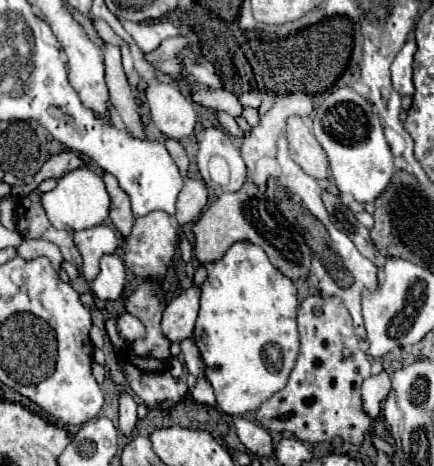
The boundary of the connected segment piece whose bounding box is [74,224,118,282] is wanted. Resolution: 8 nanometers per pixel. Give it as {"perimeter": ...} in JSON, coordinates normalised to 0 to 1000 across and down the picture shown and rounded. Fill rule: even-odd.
{"perimeter":[[[217,485],[171,502],[171,524],[189,545],[184,588],[198,605],[212,605],[226,592],[226,562],[240,545],[258,545],[272,532],[272,511],[249,485]]]}

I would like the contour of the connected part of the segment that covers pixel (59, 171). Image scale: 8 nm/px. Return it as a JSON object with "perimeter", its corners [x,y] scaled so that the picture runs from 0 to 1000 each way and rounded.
{"perimeter":[[[143,326],[143,330],[134,330],[134,335],[120,335],[120,339],[97,356],[97,365],[78,378],[78,395],[88,399],[88,395],[92,395],[97,386],[106,386],[106,382],[138,382],[143,373],[152,373],[152,369],[180,361],[180,356],[189,356],[189,343],[184,343],[171,326]]]}

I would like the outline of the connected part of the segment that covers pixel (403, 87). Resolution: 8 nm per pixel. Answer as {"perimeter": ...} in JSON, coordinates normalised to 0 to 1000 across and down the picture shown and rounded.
{"perimeter":[[[945,77],[917,120],[903,133],[903,185],[917,193],[922,206],[949,206],[954,185],[949,185],[949,124],[959,112],[959,86]]]}

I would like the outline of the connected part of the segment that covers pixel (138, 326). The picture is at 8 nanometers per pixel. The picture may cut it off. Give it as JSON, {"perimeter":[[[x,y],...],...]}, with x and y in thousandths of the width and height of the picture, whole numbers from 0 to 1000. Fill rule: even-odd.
{"perimeter":[[[281,674],[272,682],[272,708],[276,708],[276,721],[290,725],[295,734],[309,734],[336,721],[336,700],[304,674]]]}

